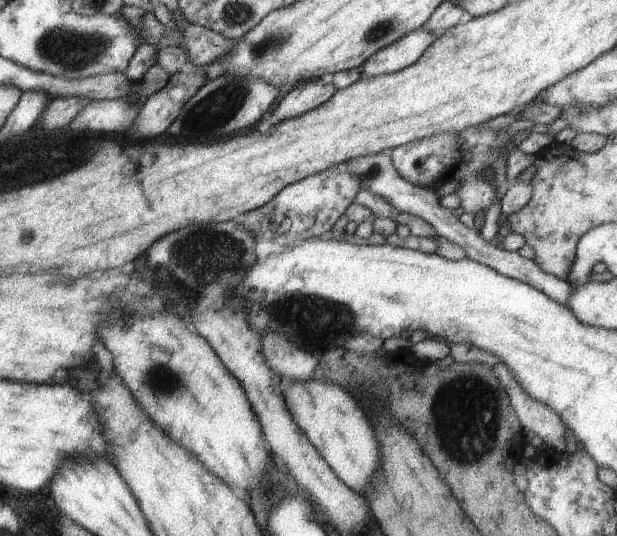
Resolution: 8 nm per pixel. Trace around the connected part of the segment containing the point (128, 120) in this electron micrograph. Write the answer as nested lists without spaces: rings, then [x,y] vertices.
[[[129,95],[113,100],[89,101],[75,115],[67,129],[115,136],[116,132],[124,132],[133,126],[141,104],[141,99],[132,101]]]

